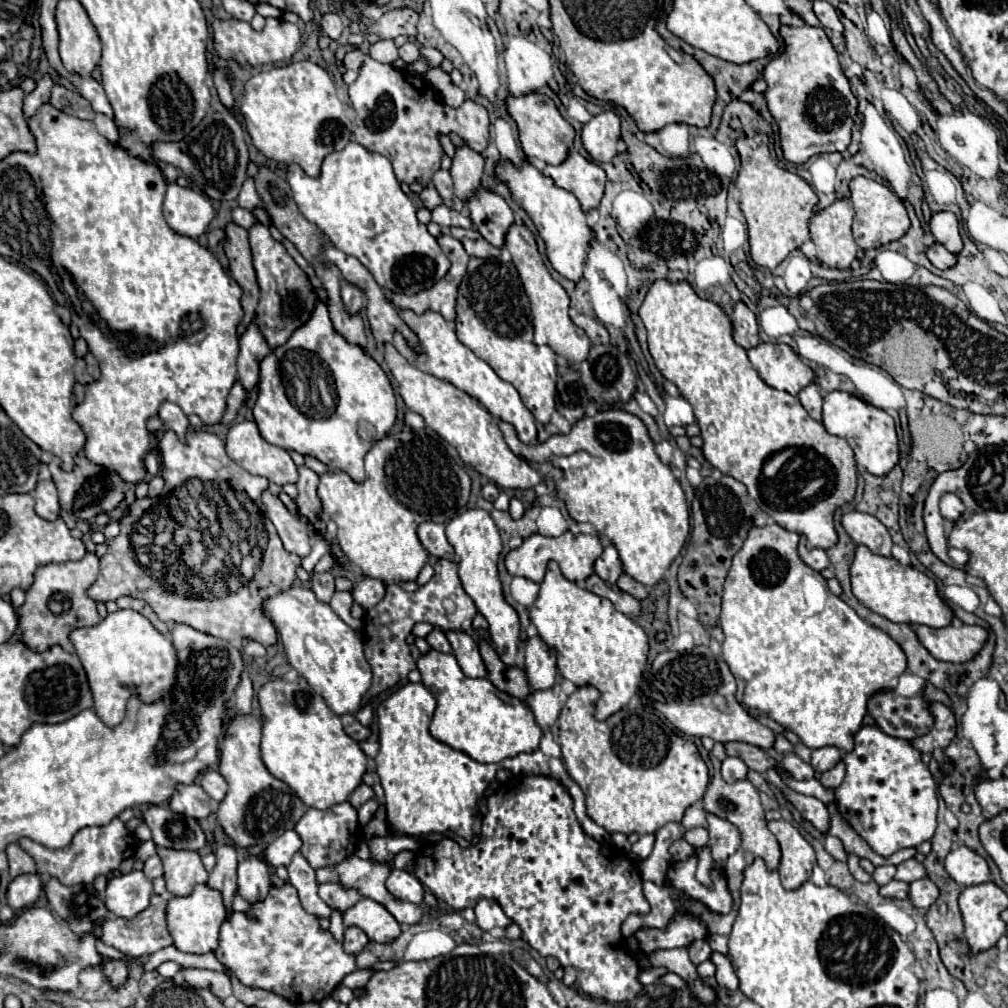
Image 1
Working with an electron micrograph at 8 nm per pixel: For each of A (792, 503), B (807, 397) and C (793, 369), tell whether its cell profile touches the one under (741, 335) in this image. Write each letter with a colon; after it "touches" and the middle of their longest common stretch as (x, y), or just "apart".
A: touches (733, 336)
B: apart
C: touches (755, 345)

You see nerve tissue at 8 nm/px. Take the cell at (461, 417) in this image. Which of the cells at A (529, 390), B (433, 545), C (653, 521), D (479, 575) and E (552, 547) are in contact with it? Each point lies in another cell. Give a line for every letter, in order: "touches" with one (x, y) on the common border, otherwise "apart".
A: apart
B: apart
C: touches (515, 453)
D: apart
E: apart

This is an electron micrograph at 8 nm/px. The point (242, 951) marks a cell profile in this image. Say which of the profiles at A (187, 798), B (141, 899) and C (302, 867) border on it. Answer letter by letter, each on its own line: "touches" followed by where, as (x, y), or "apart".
A: apart
B: apart
C: touches (301, 902)

